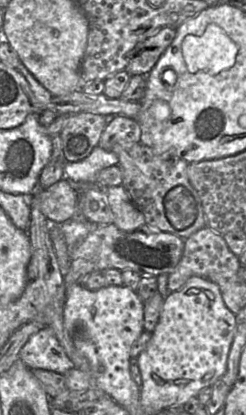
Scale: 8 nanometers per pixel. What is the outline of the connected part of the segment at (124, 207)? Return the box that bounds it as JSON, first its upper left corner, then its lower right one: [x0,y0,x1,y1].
[106,186,146,232]

